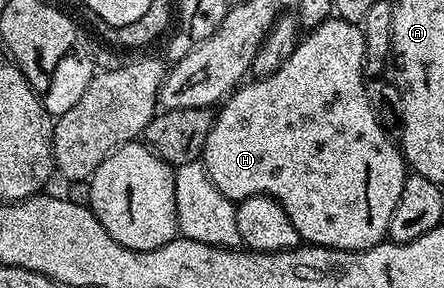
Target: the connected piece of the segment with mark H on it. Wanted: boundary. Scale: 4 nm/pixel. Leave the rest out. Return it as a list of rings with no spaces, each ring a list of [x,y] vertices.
[[[330,17],[322,21],[318,27],[312,28],[298,42],[296,49],[283,61],[279,70],[267,79],[253,79],[238,86],[220,104],[216,112],[213,127],[207,137],[203,162],[215,189],[223,193],[228,199],[240,201],[256,195],[269,195],[277,199],[279,205],[286,210],[291,224],[301,235],[306,244],[315,247],[331,247],[335,251],[366,251],[382,242],[389,234],[391,213],[395,213],[395,201],[399,201],[399,193],[403,193],[403,185],[407,174],[407,164],[401,148],[396,142],[389,140],[387,132],[381,128],[373,107],[369,104],[369,95],[365,92],[367,76],[365,69],[365,35],[356,23],[348,23],[340,17]]]

